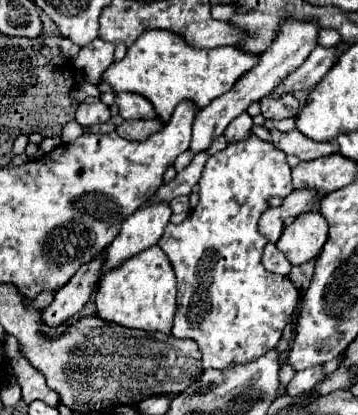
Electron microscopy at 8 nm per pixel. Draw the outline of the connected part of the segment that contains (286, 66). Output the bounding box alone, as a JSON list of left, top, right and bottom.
[191,20,319,152]

